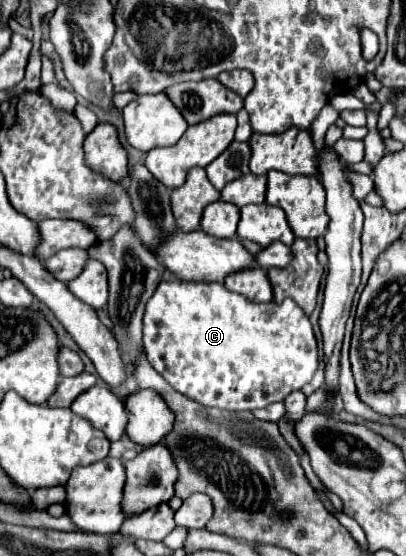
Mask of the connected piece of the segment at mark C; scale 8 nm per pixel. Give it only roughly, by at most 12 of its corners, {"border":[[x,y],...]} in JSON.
{"border":[[162,279],[150,365],[226,411],[284,401],[318,369],[292,301]]}

